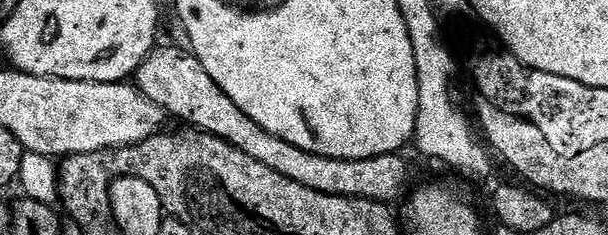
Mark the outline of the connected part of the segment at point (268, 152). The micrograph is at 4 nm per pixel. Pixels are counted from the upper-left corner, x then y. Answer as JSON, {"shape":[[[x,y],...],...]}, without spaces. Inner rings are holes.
{"shape":[[[171,46],[164,50],[156,48],[133,75],[134,85],[139,93],[153,100],[153,104],[160,106],[172,119],[180,118],[187,122],[183,124],[188,127],[225,140],[233,148],[245,152],[245,156],[253,156],[253,160],[265,164],[265,168],[273,168],[273,172],[281,172],[281,176],[294,180],[305,188],[313,188],[313,192],[321,192],[325,196],[364,198],[395,204],[403,193],[408,193],[411,166],[403,156],[386,154],[369,160],[337,160],[305,152],[305,148],[293,148],[293,144],[285,144],[285,140],[265,132],[261,124],[249,120],[249,116],[245,116],[245,112],[241,112],[241,108],[237,108],[237,104],[233,104],[233,100],[225,96],[213,76],[205,72],[194,53],[186,53],[182,54]]]}

